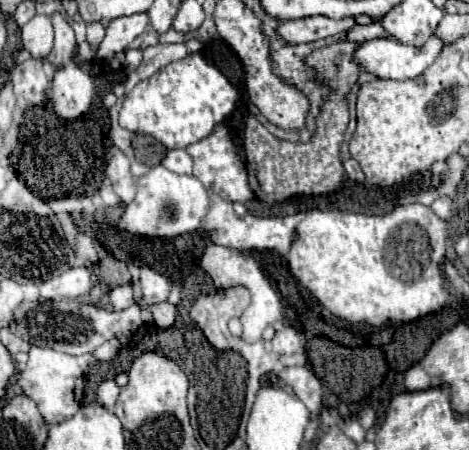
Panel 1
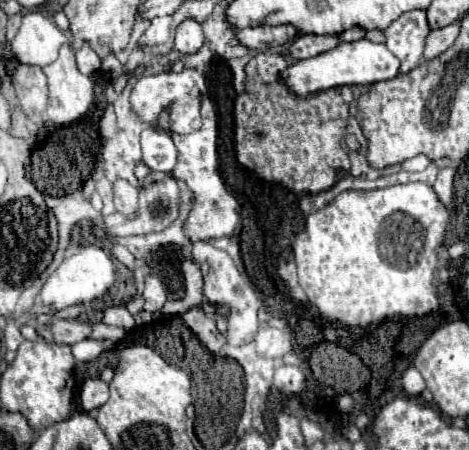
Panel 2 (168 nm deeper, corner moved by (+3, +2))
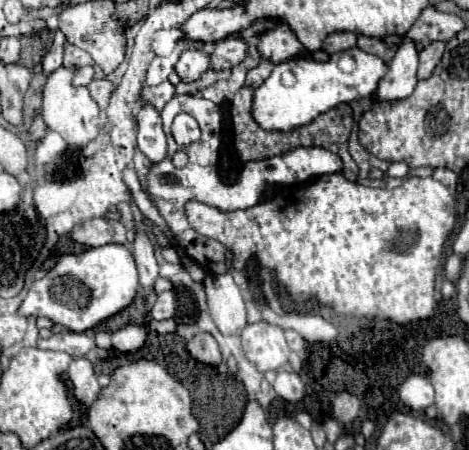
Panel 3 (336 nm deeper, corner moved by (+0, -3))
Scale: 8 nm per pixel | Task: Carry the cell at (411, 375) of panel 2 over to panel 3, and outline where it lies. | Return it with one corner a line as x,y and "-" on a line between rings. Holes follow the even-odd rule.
411,375
401,383
399,397
413,411
425,411
429,405
433,405
433,387
427,377

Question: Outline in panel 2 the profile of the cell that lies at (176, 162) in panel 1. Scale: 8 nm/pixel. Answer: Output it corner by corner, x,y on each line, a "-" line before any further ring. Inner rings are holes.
148,126
140,136
140,144
142,144
142,160
152,170
170,172
176,166
178,150
174,150
174,142
168,134

